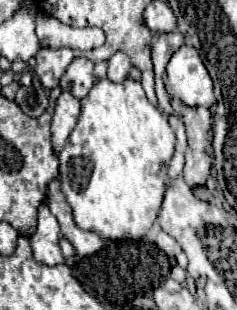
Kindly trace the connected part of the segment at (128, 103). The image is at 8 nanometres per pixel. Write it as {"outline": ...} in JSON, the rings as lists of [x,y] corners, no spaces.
{"outline":[[[96,81],[92,91],[82,99],[78,125],[70,133],[68,143],[60,153],[60,181],[66,201],[74,211],[74,223],[84,231],[100,233],[100,237],[112,241],[144,239],[154,225],[164,199],[168,179],[166,161],[170,161],[174,153],[174,141],[174,131],[168,119],[146,99],[146,93],[138,81]]]}

